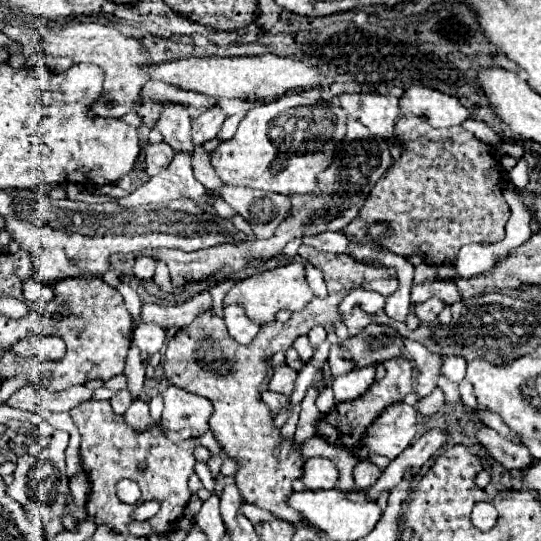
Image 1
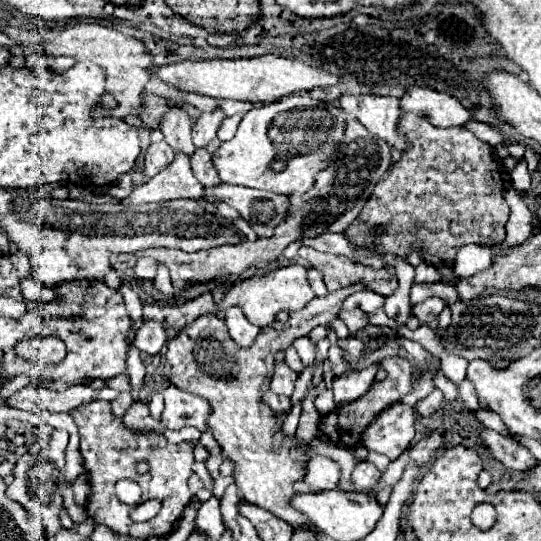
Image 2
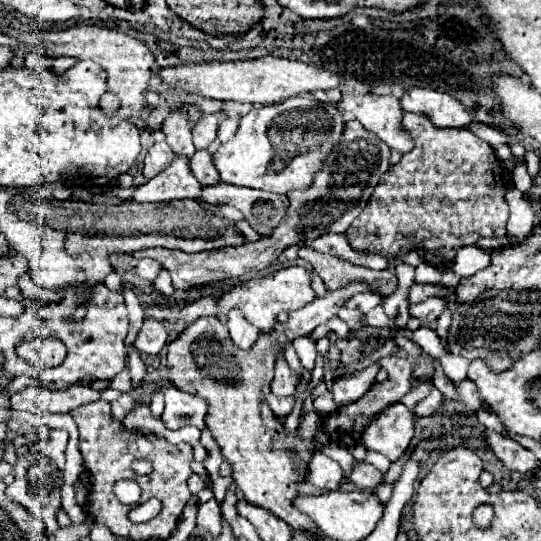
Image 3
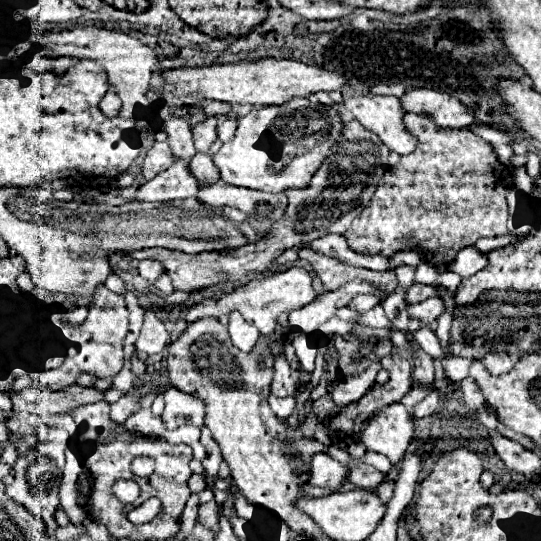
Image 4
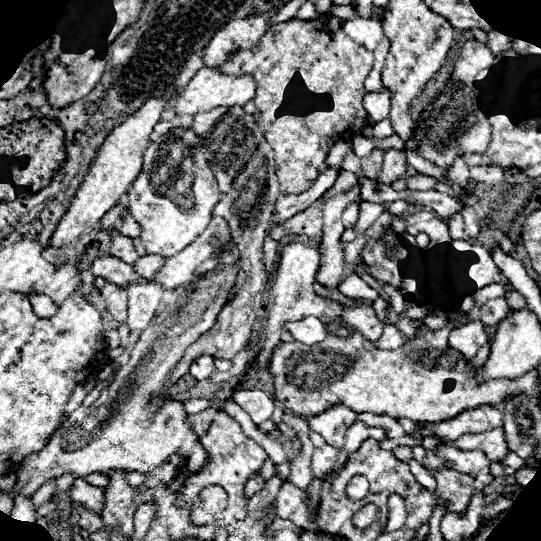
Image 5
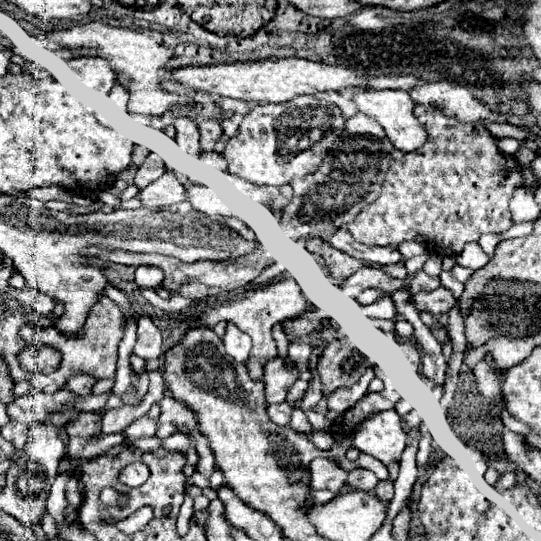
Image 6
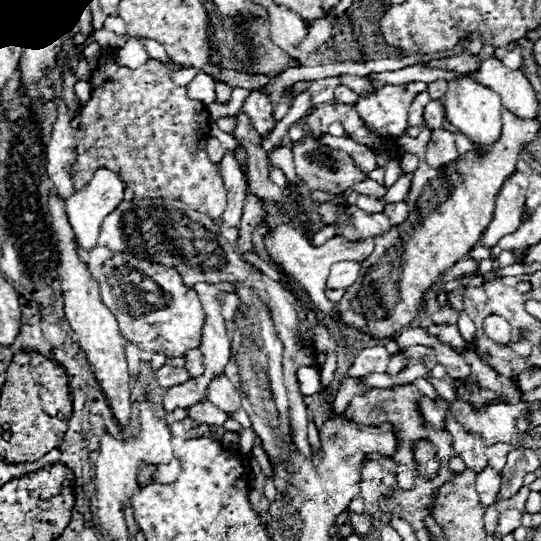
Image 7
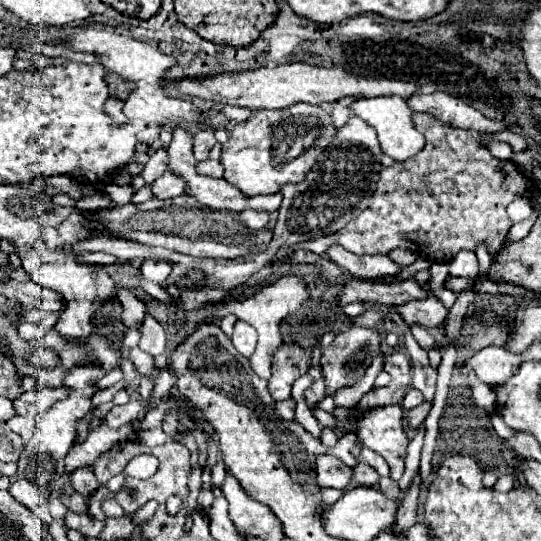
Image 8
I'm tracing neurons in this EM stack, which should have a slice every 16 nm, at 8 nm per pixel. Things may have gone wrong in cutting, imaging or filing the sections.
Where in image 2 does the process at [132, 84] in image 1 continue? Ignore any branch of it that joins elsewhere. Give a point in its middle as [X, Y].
[127, 61]

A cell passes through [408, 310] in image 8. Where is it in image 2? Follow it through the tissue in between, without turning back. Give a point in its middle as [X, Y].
[428, 312]

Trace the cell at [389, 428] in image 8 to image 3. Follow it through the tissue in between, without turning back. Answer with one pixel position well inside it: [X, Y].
[392, 433]

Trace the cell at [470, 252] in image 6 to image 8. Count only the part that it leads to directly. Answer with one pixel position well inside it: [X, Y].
[464, 265]

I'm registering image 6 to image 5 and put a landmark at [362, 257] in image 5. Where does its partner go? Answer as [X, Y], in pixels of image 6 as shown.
[327, 345]

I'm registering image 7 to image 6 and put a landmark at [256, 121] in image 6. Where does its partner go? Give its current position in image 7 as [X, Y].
[141, 336]

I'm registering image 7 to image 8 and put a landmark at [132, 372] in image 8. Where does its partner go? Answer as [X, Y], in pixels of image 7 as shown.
[411, 369]

